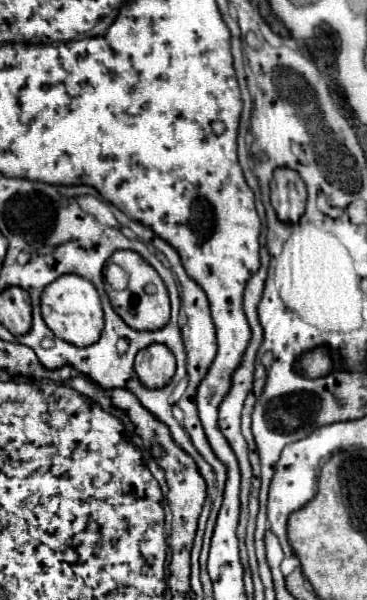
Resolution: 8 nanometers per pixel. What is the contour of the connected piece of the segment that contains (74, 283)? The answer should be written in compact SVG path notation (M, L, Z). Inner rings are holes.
M63 274L43 290L41 314L45 324L53 330L57 338L75 346L91 346L99 340L103 332L103 310L99 294L89 280L77 274Z

